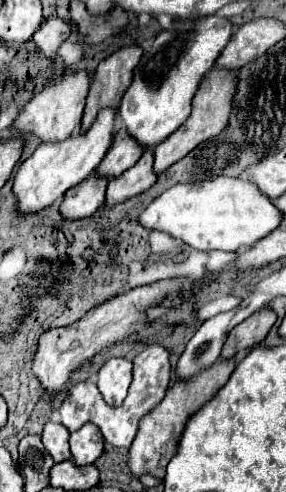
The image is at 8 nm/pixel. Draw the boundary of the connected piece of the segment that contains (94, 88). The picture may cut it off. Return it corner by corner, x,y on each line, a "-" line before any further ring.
126,46
116,54
108,56
94,72
90,92
86,98
86,110
82,118
80,132
94,124
94,118
104,108
118,108
124,92
132,84
132,72
138,66
142,56
142,48

